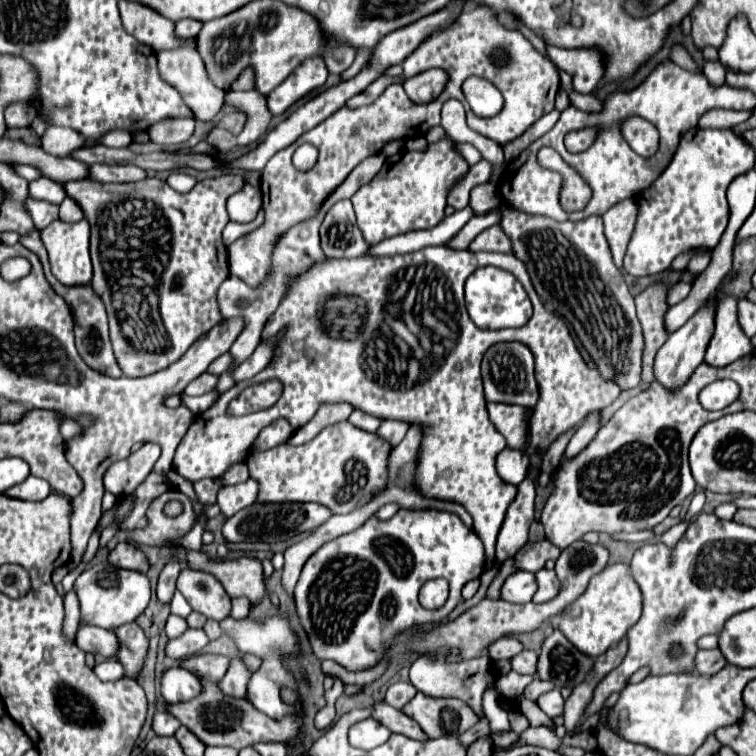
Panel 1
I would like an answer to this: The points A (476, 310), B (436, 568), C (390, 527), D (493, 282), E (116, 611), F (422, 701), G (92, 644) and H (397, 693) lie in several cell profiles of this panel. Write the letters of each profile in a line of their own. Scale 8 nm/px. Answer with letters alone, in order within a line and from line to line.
A D
B C
E
F
G
H

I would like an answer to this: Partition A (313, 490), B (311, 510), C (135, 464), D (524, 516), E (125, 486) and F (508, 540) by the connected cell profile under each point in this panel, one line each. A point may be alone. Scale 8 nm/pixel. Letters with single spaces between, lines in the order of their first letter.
A
B
C E
D F

